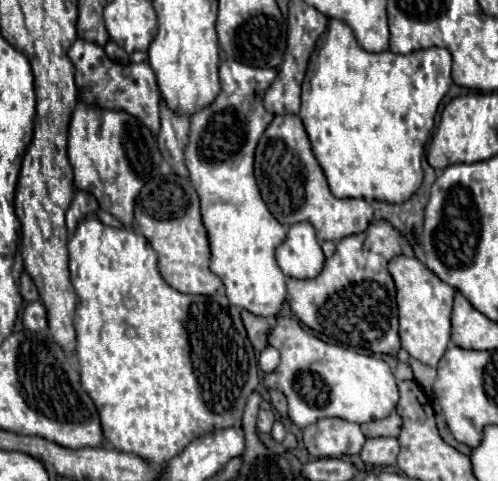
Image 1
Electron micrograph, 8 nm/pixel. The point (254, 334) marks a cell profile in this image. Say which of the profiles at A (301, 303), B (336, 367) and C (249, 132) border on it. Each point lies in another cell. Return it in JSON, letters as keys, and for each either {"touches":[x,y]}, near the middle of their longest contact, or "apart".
{"A":"apart","B":{"touches":[269,332]},"C":{"touches":[255,313]}}

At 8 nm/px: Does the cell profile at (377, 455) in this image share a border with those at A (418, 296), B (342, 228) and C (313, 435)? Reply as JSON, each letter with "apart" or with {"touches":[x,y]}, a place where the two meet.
{"A":"apart","B":"apart","C":{"touches":[362,447]}}

